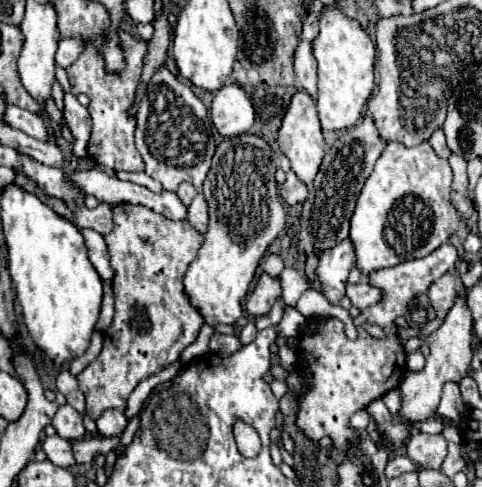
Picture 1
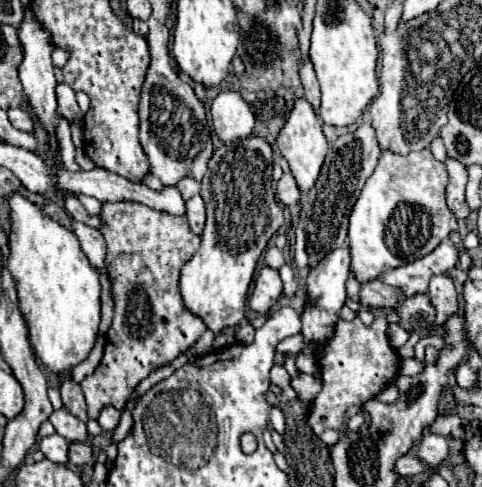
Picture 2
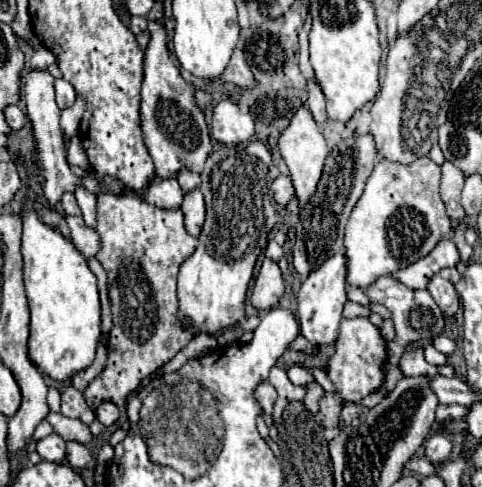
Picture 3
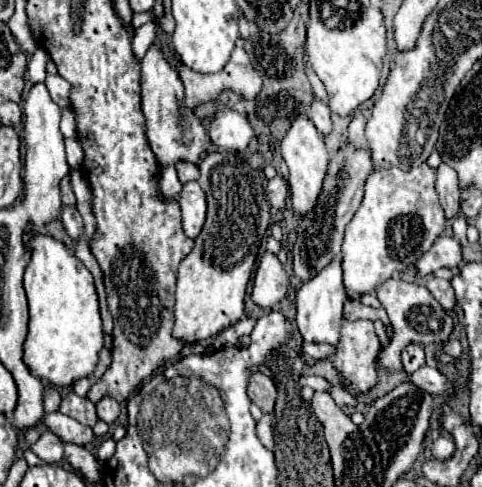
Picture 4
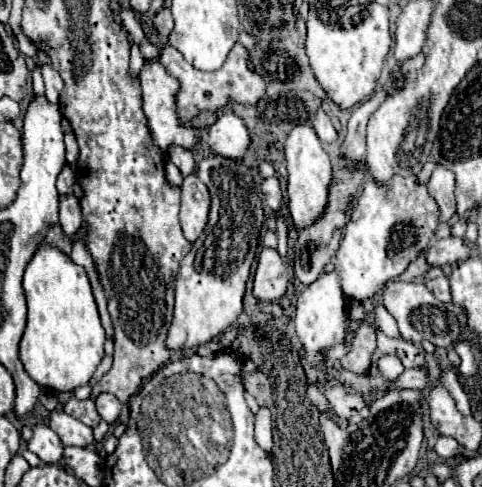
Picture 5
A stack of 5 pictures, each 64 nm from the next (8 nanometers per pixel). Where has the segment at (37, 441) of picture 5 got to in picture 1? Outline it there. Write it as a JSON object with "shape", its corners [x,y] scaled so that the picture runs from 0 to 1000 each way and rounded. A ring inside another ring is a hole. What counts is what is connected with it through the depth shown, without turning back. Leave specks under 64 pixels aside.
{"shape":[[[100,895],[87,912],[91,928],[100,932],[100,945],[124,961],[149,961],[158,953],[158,940],[149,936],[149,916],[141,903],[124,895]]]}

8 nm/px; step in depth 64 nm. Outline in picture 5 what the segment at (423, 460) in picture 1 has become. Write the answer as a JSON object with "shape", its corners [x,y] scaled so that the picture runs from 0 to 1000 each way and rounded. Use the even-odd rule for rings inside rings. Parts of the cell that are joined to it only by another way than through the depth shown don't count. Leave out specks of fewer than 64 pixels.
{"shape":[[[913,895],[913,899],[905,903],[900,928],[905,928],[913,940],[934,945],[934,940],[946,936],[946,924],[950,924],[950,920],[946,920],[946,903],[934,899],[934,895]]]}

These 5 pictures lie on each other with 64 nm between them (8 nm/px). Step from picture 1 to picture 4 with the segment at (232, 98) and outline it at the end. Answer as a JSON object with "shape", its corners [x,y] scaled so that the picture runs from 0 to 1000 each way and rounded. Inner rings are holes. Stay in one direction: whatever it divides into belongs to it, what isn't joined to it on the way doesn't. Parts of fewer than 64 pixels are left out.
{"shape":[[[473,222],[469,230],[448,234],[448,242],[436,255],[432,275],[436,275],[440,296],[448,296],[452,304],[506,308],[515,292],[523,287],[527,267],[506,234]]]}

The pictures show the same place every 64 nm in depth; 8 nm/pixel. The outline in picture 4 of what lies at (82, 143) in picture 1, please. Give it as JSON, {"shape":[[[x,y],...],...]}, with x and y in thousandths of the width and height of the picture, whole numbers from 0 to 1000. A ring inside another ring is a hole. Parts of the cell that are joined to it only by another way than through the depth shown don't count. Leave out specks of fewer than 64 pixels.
{"shape":[[[100,152],[95,156],[95,172],[100,172],[100,185],[104,185],[108,205],[120,218],[145,218],[149,214],[149,205],[145,205],[145,172],[129,156]]]}

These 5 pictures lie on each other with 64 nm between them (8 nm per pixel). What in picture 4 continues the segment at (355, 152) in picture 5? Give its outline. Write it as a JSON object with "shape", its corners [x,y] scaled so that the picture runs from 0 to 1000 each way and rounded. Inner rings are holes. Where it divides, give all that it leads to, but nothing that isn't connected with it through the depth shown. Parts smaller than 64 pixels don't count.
{"shape":[[[743,238],[743,242],[734,242],[734,246],[726,251],[726,259],[722,259],[722,283],[726,283],[726,292],[730,292],[734,300],[743,300],[743,304],[751,304],[751,300],[759,296],[759,283],[755,283],[755,246],[751,246],[751,238]]]}

